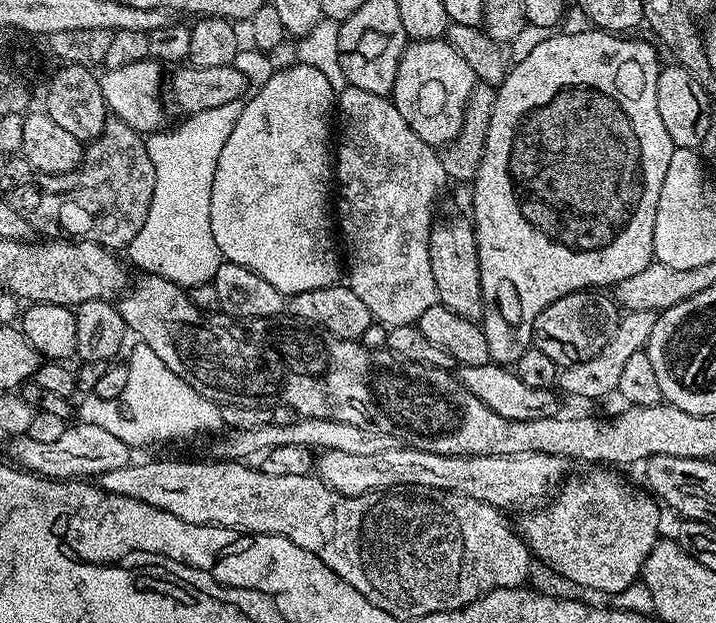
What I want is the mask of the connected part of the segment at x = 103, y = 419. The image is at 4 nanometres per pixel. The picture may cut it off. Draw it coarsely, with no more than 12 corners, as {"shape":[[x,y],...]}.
{"shape":[[137,343],[116,400],[79,423],[133,449],[221,427],[221,405]]}

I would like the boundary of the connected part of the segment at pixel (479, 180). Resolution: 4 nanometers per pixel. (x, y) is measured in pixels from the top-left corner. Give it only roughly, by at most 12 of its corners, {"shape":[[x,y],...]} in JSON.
{"shape":[[564,32],[471,181],[489,361],[653,263],[644,40]]}

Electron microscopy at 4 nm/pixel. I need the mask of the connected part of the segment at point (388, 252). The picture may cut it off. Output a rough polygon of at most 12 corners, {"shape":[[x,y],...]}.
{"shape":[[338,96],[348,287],[373,321],[438,302],[439,151],[389,97]]}

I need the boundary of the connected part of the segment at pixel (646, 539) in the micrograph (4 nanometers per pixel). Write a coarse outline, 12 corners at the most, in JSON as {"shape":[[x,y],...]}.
{"shape":[[615,471],[569,475],[518,531],[539,563],[615,594],[661,505]]}

